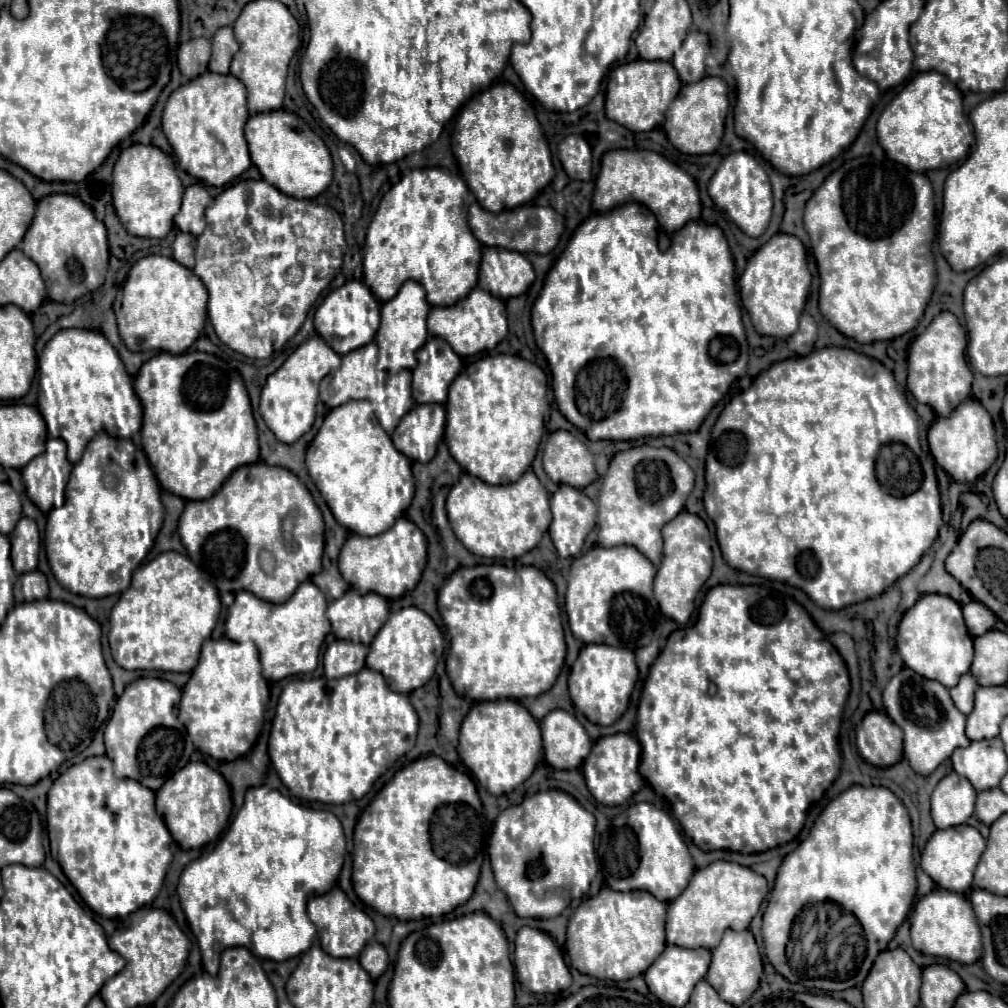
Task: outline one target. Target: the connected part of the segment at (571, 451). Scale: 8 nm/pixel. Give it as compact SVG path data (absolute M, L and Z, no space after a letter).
M557 430L549 436L543 468L553 482L573 488L585 488L597 478L593 454L567 430Z

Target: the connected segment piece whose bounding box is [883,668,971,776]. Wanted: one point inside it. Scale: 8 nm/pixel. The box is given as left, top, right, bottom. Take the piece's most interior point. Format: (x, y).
(932, 726)

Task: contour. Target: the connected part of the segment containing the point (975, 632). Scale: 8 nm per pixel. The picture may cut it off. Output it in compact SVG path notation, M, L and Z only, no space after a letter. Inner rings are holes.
M977 600L963 606L963 618L967 624L967 632L973 638L989 632L997 622L997 616L985 604L979 604Z

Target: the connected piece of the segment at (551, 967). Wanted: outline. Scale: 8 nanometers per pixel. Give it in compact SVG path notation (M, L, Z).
M521 928L515 938L515 954L513 954L513 964L517 972L519 984L535 994L557 994L563 992L571 986L571 974L569 968L565 966L563 954L553 942L553 938L547 932L541 932L537 928Z

